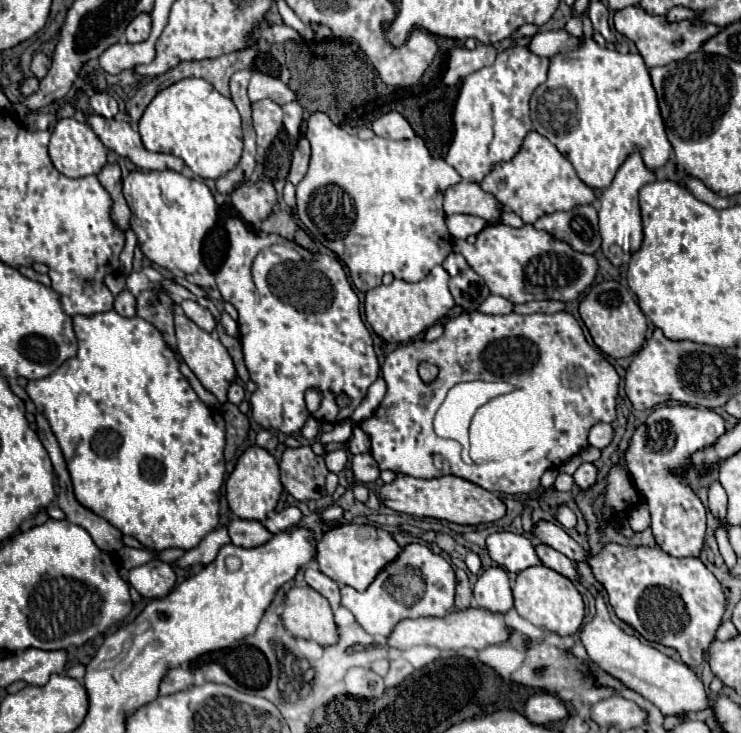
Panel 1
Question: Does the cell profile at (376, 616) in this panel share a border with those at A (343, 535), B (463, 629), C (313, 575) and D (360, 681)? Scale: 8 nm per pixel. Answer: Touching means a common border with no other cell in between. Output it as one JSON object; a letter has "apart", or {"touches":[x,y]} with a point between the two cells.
{"A":{"touches":[375,576]},"B":{"touches":[417,618]},"C":{"touches":[340,593]},"D":"apart"}

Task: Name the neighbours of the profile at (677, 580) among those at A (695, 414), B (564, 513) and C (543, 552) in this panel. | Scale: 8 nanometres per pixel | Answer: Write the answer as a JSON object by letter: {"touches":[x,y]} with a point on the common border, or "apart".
{"A":{"touches":[674,556]},"B":{"touches":[562,526]},"C":{"touches":[558,551]}}

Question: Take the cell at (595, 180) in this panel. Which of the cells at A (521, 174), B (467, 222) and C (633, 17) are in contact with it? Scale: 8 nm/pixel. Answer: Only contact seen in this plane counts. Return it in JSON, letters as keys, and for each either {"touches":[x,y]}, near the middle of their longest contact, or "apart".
{"A":{"touches":[565,157]},"B":"apart","C":{"touches":[643,60]}}

